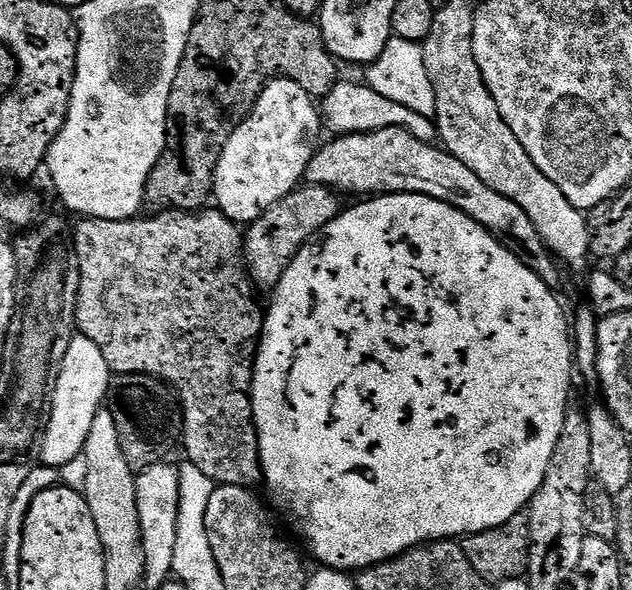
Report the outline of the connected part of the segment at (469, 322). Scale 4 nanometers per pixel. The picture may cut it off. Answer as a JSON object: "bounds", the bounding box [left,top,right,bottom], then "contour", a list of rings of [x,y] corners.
{"bounds":[254,193,576,571],"contour":[[[392,193],[389,195],[374,195],[369,199],[362,199],[359,205],[351,209],[343,208],[337,217],[331,219],[315,237],[307,241],[306,246],[294,256],[288,271],[280,279],[280,283],[272,291],[274,297],[270,301],[270,309],[265,310],[264,324],[262,327],[262,340],[258,342],[258,355],[254,359],[254,422],[258,428],[258,446],[262,460],[262,476],[264,486],[270,492],[269,500],[274,500],[273,508],[286,516],[286,521],[302,536],[304,544],[310,548],[312,556],[318,560],[319,566],[337,571],[361,571],[371,569],[399,557],[417,545],[427,545],[430,541],[449,541],[471,537],[473,533],[488,531],[492,527],[500,527],[514,517],[519,516],[529,506],[530,500],[536,495],[540,483],[544,483],[544,475],[548,471],[548,463],[552,463],[552,451],[556,451],[556,439],[560,439],[560,431],[564,427],[564,415],[567,405],[571,404],[570,380],[576,377],[574,363],[574,347],[572,344],[572,325],[568,320],[568,313],[562,310],[562,305],[557,301],[555,290],[549,289],[507,245],[503,245],[499,238],[490,233],[483,225],[476,223],[464,211],[444,203],[440,199],[432,199],[428,195],[419,193]]]}

